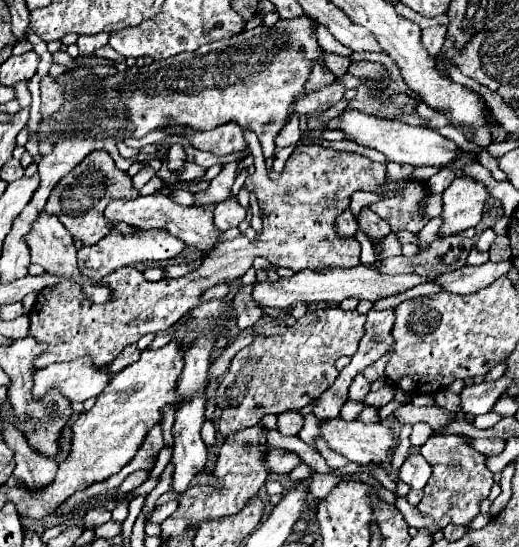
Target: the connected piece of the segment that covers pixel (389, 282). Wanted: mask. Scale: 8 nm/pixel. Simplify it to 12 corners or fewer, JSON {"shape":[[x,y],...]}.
{"shape":[[374,267],[298,271],[254,283],[258,305],[378,301],[434,277]]}

